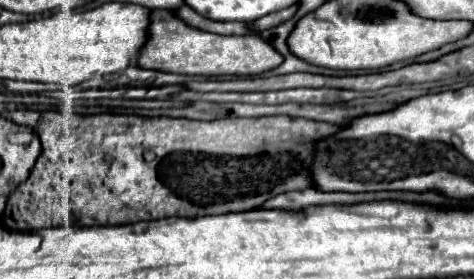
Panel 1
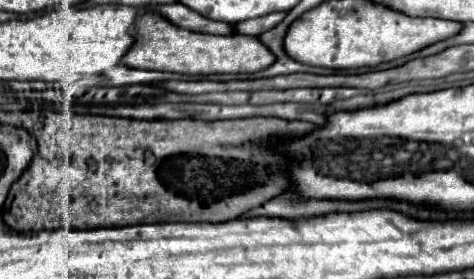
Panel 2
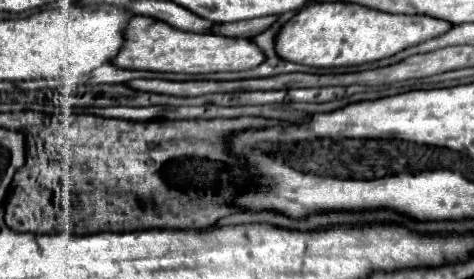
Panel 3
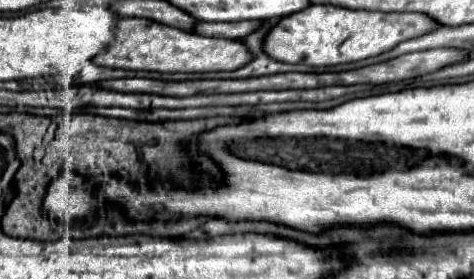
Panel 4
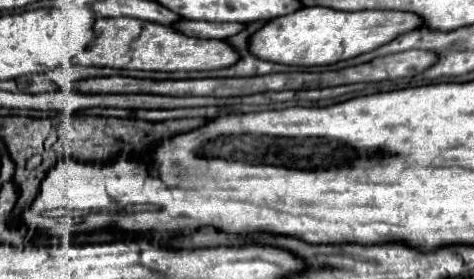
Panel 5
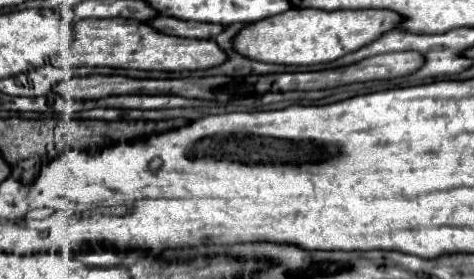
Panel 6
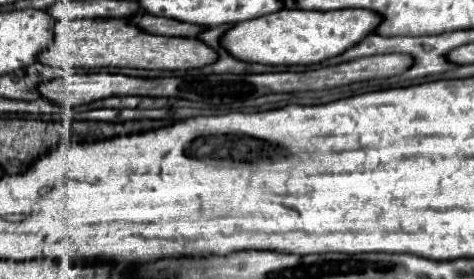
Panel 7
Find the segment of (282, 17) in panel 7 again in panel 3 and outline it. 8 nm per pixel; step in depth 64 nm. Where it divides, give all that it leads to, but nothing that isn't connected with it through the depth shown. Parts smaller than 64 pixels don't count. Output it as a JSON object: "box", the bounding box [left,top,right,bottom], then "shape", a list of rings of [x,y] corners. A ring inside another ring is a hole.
{"box":[274,2,452,68],"shape":[[[324,2],[310,4],[294,14],[276,34],[274,50],[282,60],[306,64],[314,68],[336,68],[336,66],[358,66],[376,62],[392,56],[408,46],[420,44],[428,38],[448,32],[452,24],[432,16],[408,16],[408,14],[386,14],[360,4]]]}

